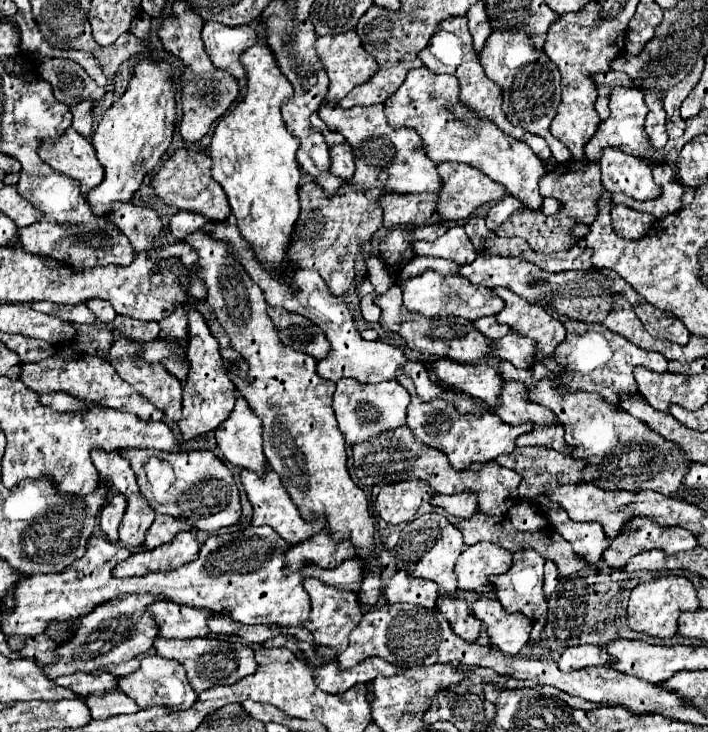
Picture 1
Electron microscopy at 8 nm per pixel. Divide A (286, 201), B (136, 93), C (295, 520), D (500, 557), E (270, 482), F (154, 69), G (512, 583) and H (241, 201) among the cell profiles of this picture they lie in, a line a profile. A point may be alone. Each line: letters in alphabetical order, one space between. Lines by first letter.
A H
B F
C E
D
G

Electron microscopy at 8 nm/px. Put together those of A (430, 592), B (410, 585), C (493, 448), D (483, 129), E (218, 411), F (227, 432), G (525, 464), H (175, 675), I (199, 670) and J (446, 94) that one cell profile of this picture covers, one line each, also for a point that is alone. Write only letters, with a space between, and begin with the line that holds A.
A B
C
D J
E
F
G
H
I

